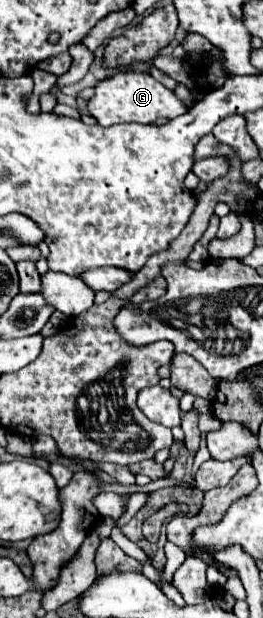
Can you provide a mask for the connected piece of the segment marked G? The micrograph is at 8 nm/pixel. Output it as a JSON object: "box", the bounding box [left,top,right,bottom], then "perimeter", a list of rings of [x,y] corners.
{"box":[88,69,186,127],"perimeter":[[[128,69],[128,71],[116,71],[114,75],[96,83],[94,97],[88,99],[88,111],[98,119],[102,127],[110,127],[116,123],[152,123],[160,117],[174,119],[186,113],[186,107],[174,95],[174,91],[166,89],[152,75]]]}

